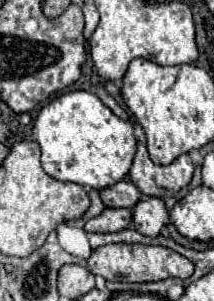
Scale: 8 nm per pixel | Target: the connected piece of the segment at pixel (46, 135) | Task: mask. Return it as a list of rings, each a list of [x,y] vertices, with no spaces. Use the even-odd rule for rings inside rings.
[[[89,91],[65,93],[43,107],[35,117],[33,137],[41,147],[41,163],[47,175],[57,181],[89,185],[97,191],[123,181],[137,151],[133,123],[113,115]]]

